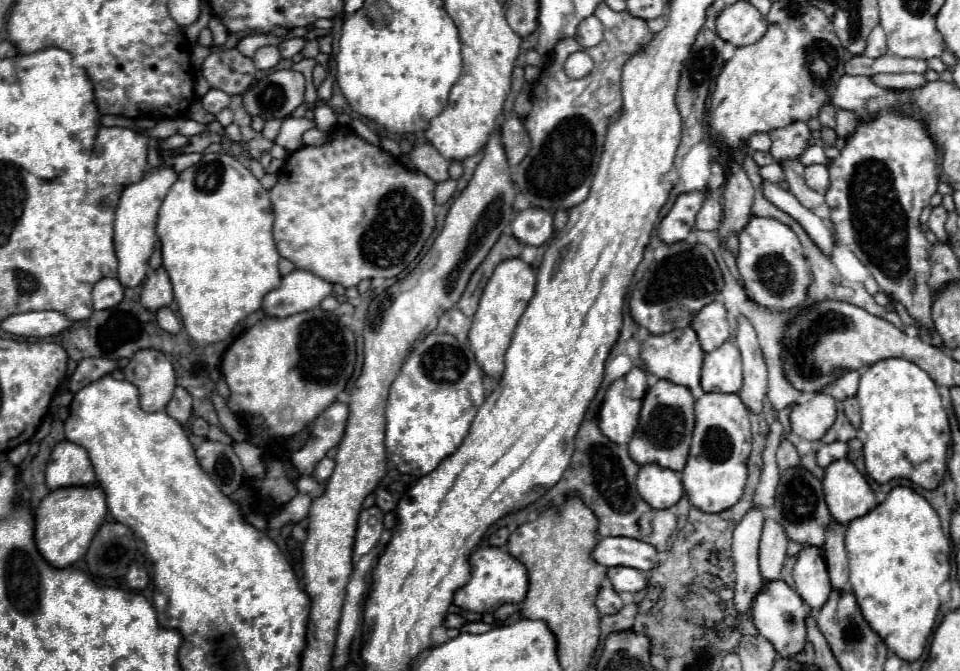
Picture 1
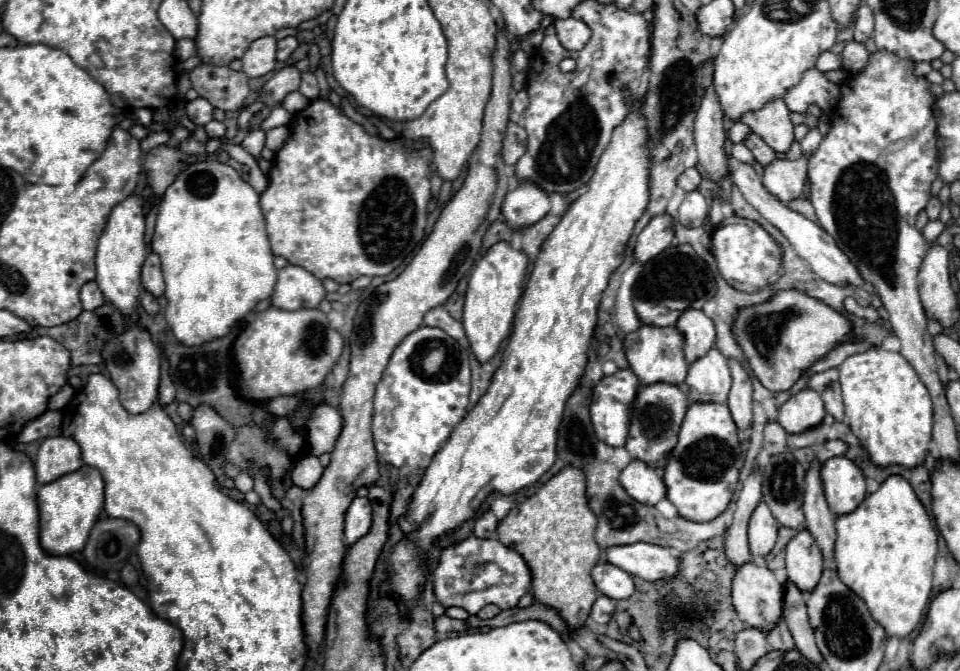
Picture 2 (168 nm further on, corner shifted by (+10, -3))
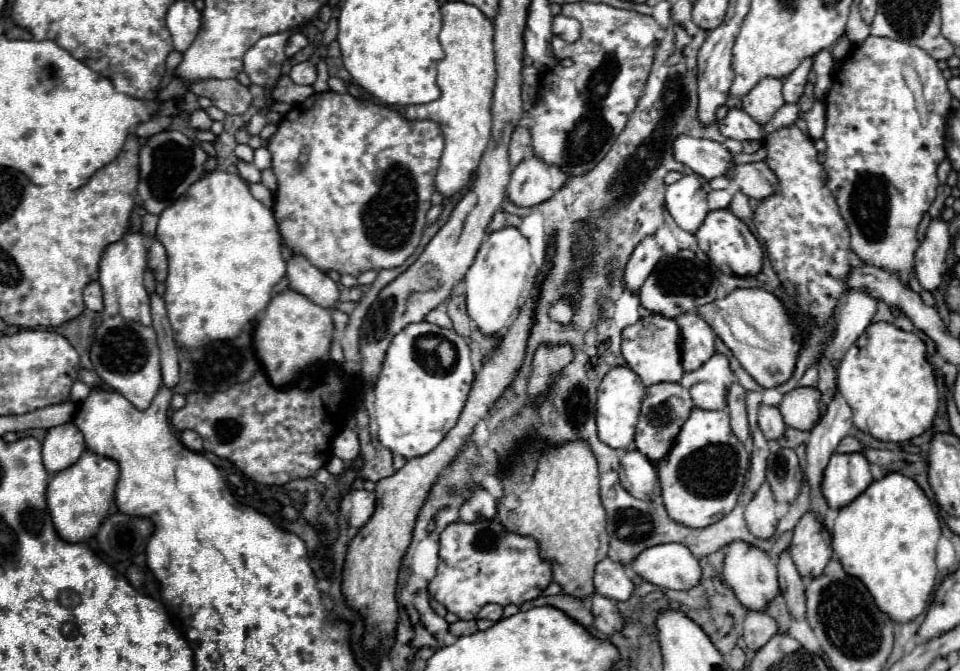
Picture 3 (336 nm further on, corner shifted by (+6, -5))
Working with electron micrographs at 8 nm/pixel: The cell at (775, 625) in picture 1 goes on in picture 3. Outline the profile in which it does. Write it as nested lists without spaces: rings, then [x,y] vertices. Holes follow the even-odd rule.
[[[735,540],[727,546],[723,578],[733,588],[735,596],[741,600],[741,604],[745,608],[763,608],[765,610],[767,604],[779,594],[775,562],[769,558],[769,554],[765,550],[755,548],[747,542],[741,542],[741,540]]]

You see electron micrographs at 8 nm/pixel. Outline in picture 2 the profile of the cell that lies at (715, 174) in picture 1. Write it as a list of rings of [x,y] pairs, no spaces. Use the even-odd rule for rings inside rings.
[[[689,168],[689,170],[685,170],[685,172],[679,176],[677,184],[679,184],[681,188],[685,188],[687,192],[693,192],[693,190],[697,190],[699,184],[701,184],[701,172],[699,172],[697,168]]]

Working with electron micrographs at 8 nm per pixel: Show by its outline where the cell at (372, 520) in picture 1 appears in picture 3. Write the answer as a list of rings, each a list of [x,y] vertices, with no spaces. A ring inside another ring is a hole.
[[[353,488],[349,492],[349,500],[351,500],[349,524],[353,528],[361,528],[375,512],[375,492],[369,492],[363,488]]]

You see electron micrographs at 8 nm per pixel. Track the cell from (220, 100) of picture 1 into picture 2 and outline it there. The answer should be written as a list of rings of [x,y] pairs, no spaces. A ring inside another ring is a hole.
[[[197,98],[193,102],[187,102],[185,104],[185,110],[187,110],[187,116],[195,122],[195,124],[209,124],[213,120],[213,106],[211,102],[207,102],[205,98]]]

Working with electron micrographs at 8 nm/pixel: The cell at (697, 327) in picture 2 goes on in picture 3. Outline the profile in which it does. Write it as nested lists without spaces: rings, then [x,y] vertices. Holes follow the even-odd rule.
[[[687,312],[675,318],[681,330],[681,364],[685,372],[697,370],[715,354],[715,332],[695,312]]]

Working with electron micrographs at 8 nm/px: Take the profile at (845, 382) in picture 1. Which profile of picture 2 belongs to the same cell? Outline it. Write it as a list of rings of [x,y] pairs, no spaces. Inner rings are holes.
[[[829,370],[829,372],[821,372],[821,374],[811,376],[811,378],[809,378],[809,386],[811,386],[815,392],[823,394],[823,392],[827,390],[827,386],[833,384],[833,382],[837,382],[837,380],[839,380],[839,372]]]

